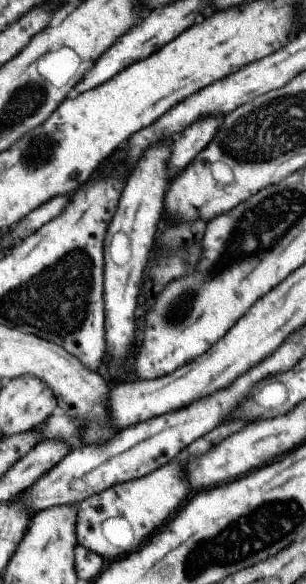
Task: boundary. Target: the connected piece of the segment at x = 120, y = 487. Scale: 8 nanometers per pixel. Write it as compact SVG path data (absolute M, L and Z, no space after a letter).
M237 420L221 422L210 433L206 433L200 439L192 441L168 465L164 465L164 467L160 467L160 469L156 469L156 471L152 471L152 473L148 473L140 479L132 479L128 483L118 483L118 485L80 501L76 505L76 541L82 547L86 547L87 551L100 555L102 559L116 559L116 557L136 549L158 525L162 525L176 511L180 499L186 497L190 487L186 483L185 474L180 473L182 463L188 457L203 455L204 451L208 451L220 439L224 439L230 433L239 431L240 427L248 423L250 422L238 422Z

